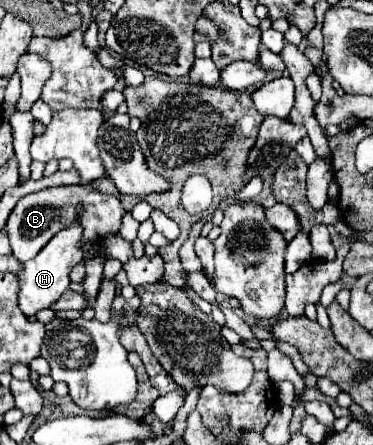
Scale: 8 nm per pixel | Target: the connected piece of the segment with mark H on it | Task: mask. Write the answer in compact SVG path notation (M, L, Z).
M76 219L70 227L58 231L36 259L22 263L22 271L16 275L20 277L20 309L24 315L36 315L36 311L48 309L70 287L70 271L82 261L82 231L80 221Z

